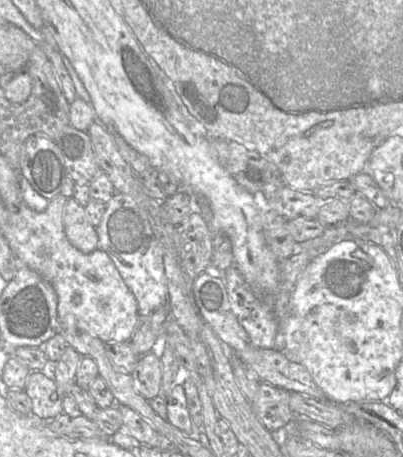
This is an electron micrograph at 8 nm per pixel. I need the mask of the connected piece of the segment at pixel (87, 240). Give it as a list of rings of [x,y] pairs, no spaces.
[[[73,197],[67,198],[63,208],[64,232],[69,242],[84,254],[97,249],[96,228],[90,224],[85,209]]]

